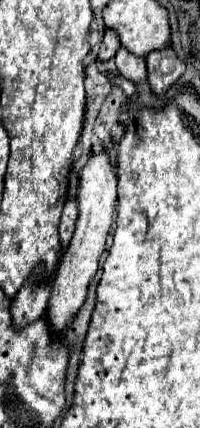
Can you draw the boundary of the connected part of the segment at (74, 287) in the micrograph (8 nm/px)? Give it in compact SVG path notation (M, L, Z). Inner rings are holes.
M91 151L85 167L79 171L79 187L77 187L77 205L79 205L79 219L73 233L73 239L67 247L67 253L63 253L59 269L51 283L51 299L47 305L49 317L53 321L53 329L65 329L69 319L79 311L79 307L85 301L87 287L97 271L99 255L105 247L107 231L113 223L117 203L117 175L109 159L109 151Z

